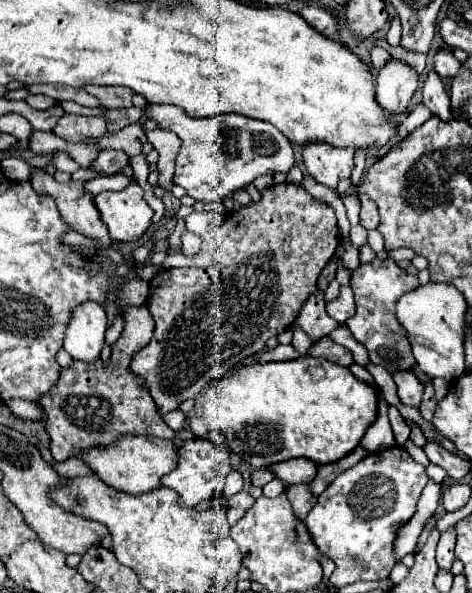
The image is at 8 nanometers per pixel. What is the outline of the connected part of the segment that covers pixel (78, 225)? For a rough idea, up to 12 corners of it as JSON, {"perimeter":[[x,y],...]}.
{"perimeter":[[34,170],[36,192],[56,198],[76,232],[112,244],[84,182],[58,182]]}

